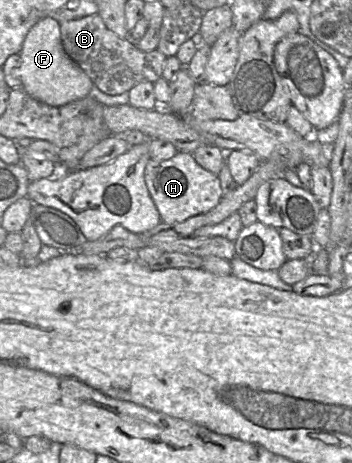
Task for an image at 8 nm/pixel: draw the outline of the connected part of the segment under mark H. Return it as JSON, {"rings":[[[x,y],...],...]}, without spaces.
{"rings":[[[179,151],[168,160],[150,160],[144,180],[164,223],[183,222],[205,214],[213,210],[223,196],[219,176],[201,167],[188,152]]]}

